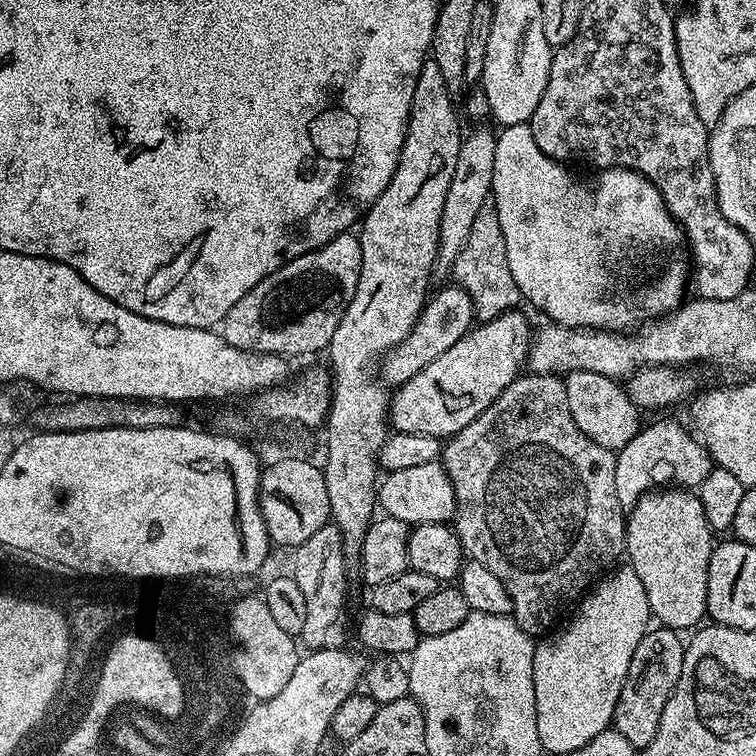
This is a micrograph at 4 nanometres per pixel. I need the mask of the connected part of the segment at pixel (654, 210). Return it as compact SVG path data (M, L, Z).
M506 124L496 132L496 145L494 146L494 182L492 183L492 194L490 199L496 204L498 221L501 222L502 235L506 242L506 259L510 264L510 271L517 283L521 297L525 301L529 300L540 312L548 315L547 319L554 324L561 324L564 328L591 328L593 330L603 330L606 332L624 332L632 330L641 322L651 322L657 318L663 318L669 312L676 311L680 307L684 296L684 283L689 283L690 272L684 269L684 264L680 260L672 260L649 284L644 284L641 288L636 288L633 292L628 292L628 271L635 264L644 264L651 256L664 256L667 252L675 250L682 244L682 229L680 224L670 214L662 194L642 174L638 174L629 168L602 168L593 171L589 180L575 180L567 172L565 165L558 160L550 159L534 142L534 134L528 124Z

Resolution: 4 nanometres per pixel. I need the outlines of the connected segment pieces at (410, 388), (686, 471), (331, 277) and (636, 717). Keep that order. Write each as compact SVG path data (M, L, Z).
M520 310L477 323L472 331L458 338L446 354L434 358L430 366L418 370L414 378L391 393L388 405L391 427L406 434L426 434L437 438L457 436L521 375L528 359L532 334L533 329L528 328L528 320Z
M672 420L645 423L640 433L630 438L630 442L626 442L626 446L615 453L616 465L611 465L610 471L614 474L614 490L623 508L630 510L644 493L653 491L657 486L699 489L714 465L704 445L685 425L684 428Z
M351 231L344 232L321 248L286 262L286 266L258 282L220 320L220 336L230 346L253 354L291 358L323 353L354 298L361 266L360 237Z
M653 627L644 633L642 642L638 642L638 650L634 650L634 658L630 658L630 670L626 674L622 694L618 694L618 706L612 715L612 722L616 732L638 750L654 742L662 710L682 674L686 644L683 639L680 641L680 636L679 631L671 628Z

